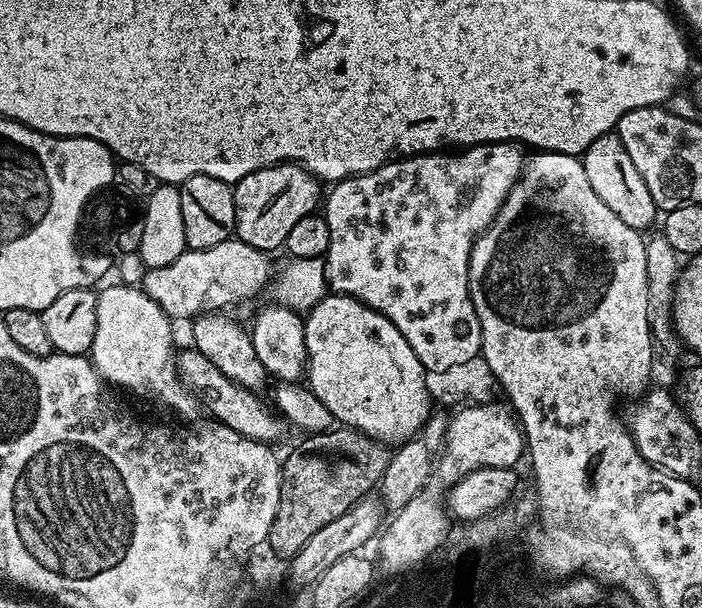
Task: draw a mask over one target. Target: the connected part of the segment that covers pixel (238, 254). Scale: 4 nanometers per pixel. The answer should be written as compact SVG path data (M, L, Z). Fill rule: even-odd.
M229 238L226 242L218 242L218 246L188 248L181 256L174 258L170 266L147 269L143 273L145 276L142 287L147 296L154 298L154 302L162 306L162 310L169 318L187 321L189 318L199 316L205 310L224 310L227 309L227 304L236 304L239 300L248 300L256 295L268 284L268 275L272 272L272 264L268 260L271 260L269 253L241 240Z

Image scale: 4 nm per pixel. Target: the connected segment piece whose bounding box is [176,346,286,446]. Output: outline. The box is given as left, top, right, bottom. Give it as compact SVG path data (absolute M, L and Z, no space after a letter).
M188 346L185 352L177 355L176 370L186 387L196 393L203 407L205 404L212 411L213 421L230 426L243 436L269 446L275 445L275 440L286 429L285 421L271 407L268 409L257 393L230 382L230 378L226 378L226 374L222 374L222 370L218 370L218 366L214 366L214 362L210 362L210 358L206 358L206 354L199 352L196 347Z

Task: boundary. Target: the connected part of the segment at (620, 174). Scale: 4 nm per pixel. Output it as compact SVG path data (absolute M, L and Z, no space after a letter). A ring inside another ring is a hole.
M609 134L590 142L588 149L582 153L582 159L586 179L590 182L594 194L598 194L598 198L602 198L602 202L606 202L606 206L610 206L610 210L614 210L614 214L618 214L618 218L626 222L626 226L647 230L655 220L657 223L658 209L654 198L650 198L650 190L646 190L646 182L642 182L642 174L638 174L634 162L630 162L630 154L626 154L626 146L622 146L619 136Z

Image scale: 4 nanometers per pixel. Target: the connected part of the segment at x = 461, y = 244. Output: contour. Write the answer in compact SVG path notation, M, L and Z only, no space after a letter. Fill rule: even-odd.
M503 140L497 144L474 144L471 148L463 150L437 150L415 156L393 158L372 172L335 181L329 187L332 189L329 192L327 189L326 195L323 197L322 215L324 221L330 226L330 246L328 253L322 257L327 287L333 293L361 300L363 304L370 306L390 322L394 322L394 326L398 326L402 338L406 338L406 342L410 342L410 350L414 350L414 354L418 354L418 362L422 362L425 373L447 370L450 366L461 365L462 362L467 362L480 355L480 323L478 314L474 314L474 306L470 302L468 263L472 253L472 243L481 232L492 224L492 219L498 214L498 210L504 204L504 199L510 194L517 178L520 177L521 170L524 169L526 156L520 151L522 148L519 143Z

